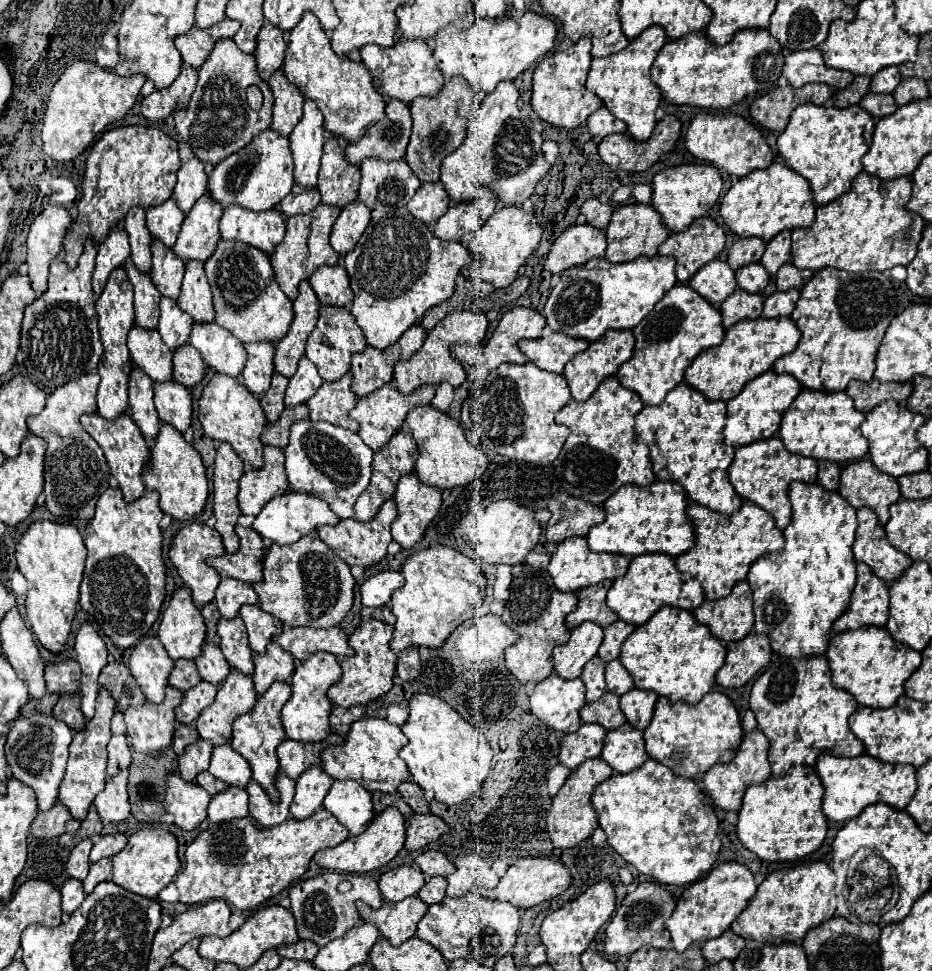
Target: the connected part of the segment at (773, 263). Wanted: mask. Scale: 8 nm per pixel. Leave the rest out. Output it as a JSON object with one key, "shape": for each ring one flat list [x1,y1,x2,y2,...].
{"shape":[[779,232,775,240,767,242,761,264,769,274,777,274,777,270,791,258,789,250,791,250,791,232]]}

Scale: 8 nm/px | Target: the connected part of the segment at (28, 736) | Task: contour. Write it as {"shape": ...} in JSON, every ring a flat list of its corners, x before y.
{"shape":[[37,712,29,718,19,716,9,724,9,734,7,734,7,744,5,744,7,764,11,768,13,778,21,780,23,784,35,790,39,810,49,810,57,800,59,782,65,772,65,764,69,758,67,748,71,740,73,740,73,734,69,732,67,724,57,720,53,714]]}

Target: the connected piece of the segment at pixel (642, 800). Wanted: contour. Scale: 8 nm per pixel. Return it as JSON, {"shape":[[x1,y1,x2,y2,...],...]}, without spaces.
{"shape":[[653,758,633,772,613,774,601,782,593,790,591,804,613,850,661,884,693,884,711,870,719,856,719,822,699,784,673,774]]}

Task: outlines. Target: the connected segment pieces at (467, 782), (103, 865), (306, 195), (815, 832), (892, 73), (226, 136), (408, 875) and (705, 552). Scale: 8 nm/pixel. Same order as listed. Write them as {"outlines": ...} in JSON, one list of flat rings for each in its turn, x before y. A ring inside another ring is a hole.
{"outlines":[[[415,694,409,702,409,718,401,726,409,738,399,756,405,760,413,782,427,790,435,800,459,804,473,796,489,774,493,750,481,730,469,724,447,702,431,694]],[[103,858,103,860,97,860,95,864,91,864,89,874,87,874,87,878,83,880,85,894,89,894,89,892,99,884,99,882,109,880,109,876,111,876,111,868,113,868,111,858]],[[295,184,293,190,289,192,289,196,279,202,279,208,285,216,295,216,295,214,307,214,307,212,315,210,319,206,319,202,321,202,321,196,319,196,317,188,299,188]],[[795,766,791,772,775,778,767,778,763,784,751,784,745,790,743,804,739,810,739,822,737,822,737,836,753,854,757,854,761,860,777,862,777,860,797,860,811,852,815,852,827,834,827,818,821,810,821,798,823,798,823,784,815,772,813,766]],[[887,66,887,68,879,70,873,76,873,80,871,80,871,92,891,94,899,82,901,82,901,74,899,74,897,66]],[[219,40,219,44,215,44,215,48,211,50,211,56,199,68,199,82,195,92,191,94,191,100,187,102,187,106,175,108,175,130,181,140,191,144,195,156,201,162,217,164,249,144,251,138,261,130,271,126,271,108,271,88,265,80,259,78,255,56,239,52,233,40],[249,84,257,84,263,92,263,106,257,112,247,106,245,90]],[[397,866,379,878,379,890,385,900,399,902,407,896,415,896,425,884,423,872,417,866]],[[747,500,731,516,723,516,715,510,709,510,707,506,691,502,687,506,687,516,693,522,695,546,677,556,675,562,681,572,687,572,701,582,707,600,719,600,727,596,735,582,745,580,751,562,755,562,763,554,781,552,785,542,783,532,775,526,773,518,763,508]]]}

